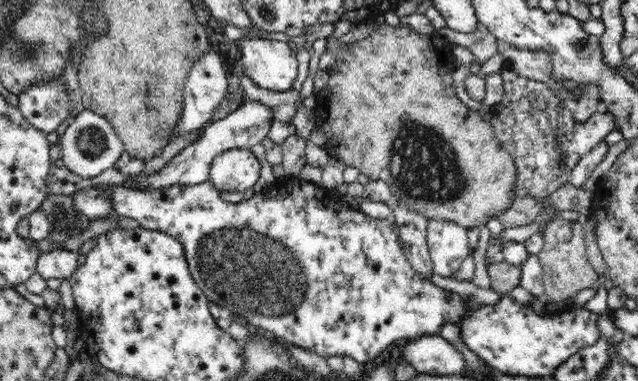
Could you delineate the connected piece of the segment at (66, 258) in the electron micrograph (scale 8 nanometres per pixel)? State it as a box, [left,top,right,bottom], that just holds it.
[36,247,79,279]

